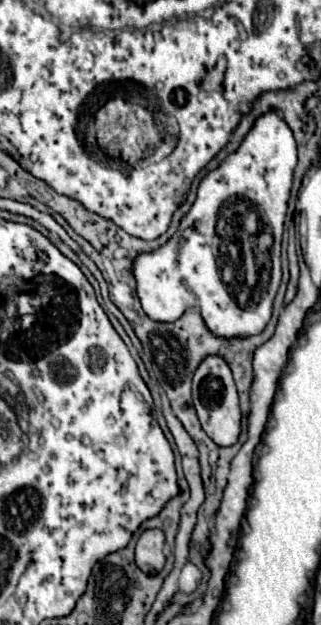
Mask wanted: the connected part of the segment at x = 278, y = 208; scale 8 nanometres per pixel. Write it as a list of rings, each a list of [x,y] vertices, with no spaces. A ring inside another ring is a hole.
[[[269,110],[257,116],[255,124],[247,132],[239,148],[231,152],[215,170],[211,170],[199,182],[197,198],[191,210],[181,220],[177,234],[173,234],[161,248],[153,252],[141,252],[133,258],[137,296],[149,318],[155,318],[157,322],[173,322],[187,308],[197,308],[203,320],[207,322],[207,328],[217,336],[225,338],[249,336],[265,328],[265,324],[271,318],[273,298],[281,284],[279,256],[281,256],[285,212],[295,164],[297,164],[295,138],[283,116],[279,116],[277,110]],[[235,194],[247,194],[247,198],[239,198],[239,202],[247,206],[247,214],[243,214],[245,220],[259,218],[259,234],[249,234],[249,238],[255,238],[251,246],[255,250],[253,254],[255,264],[259,268],[259,280],[251,292],[253,294],[249,300],[251,304],[247,304],[253,306],[253,310],[247,310],[247,306],[245,310],[235,306],[235,298],[227,294],[227,286],[223,286],[220,270],[215,266],[215,256],[211,250],[215,236],[215,214],[219,212],[219,206],[227,202],[227,198],[235,198]],[[251,202],[259,202],[259,210],[253,208]],[[259,254],[263,254],[263,258],[259,258]],[[269,254],[271,254],[271,274],[269,274],[269,264],[263,264],[263,260],[269,260]]]

